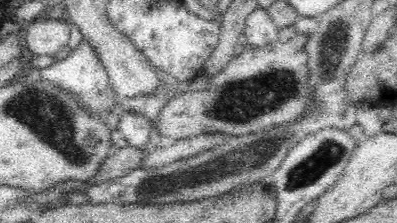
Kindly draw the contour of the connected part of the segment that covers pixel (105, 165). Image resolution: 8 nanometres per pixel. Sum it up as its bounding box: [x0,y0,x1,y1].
[84,146,148,184]

